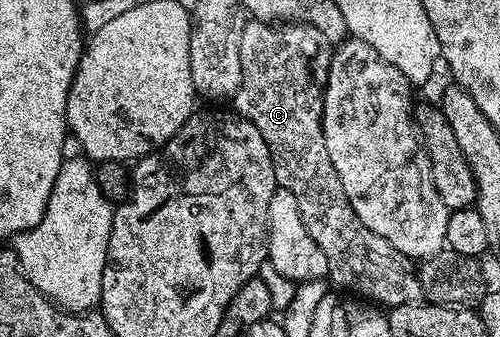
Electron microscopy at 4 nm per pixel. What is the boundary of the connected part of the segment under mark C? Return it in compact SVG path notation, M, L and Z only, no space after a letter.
M247 20L240 40L240 71L243 72L243 77L240 79L239 90L232 98L233 108L238 116L247 117L256 131L264 135L264 143L268 143L279 186L296 195L296 207L304 219L304 227L308 235L316 239L316 247L324 251L324 259L328 259L329 280L334 280L339 285L339 290L357 295L378 307L413 305L421 302L424 297L415 262L396 251L396 247L388 245L384 239L380 239L376 231L360 223L356 211L352 211L352 203L348 203L344 195L342 184L336 175L336 167L332 167L332 159L328 159L328 147L324 143L322 130L323 86L319 82L317 85L310 74L310 64L321 45L324 45L324 38L311 25Z

